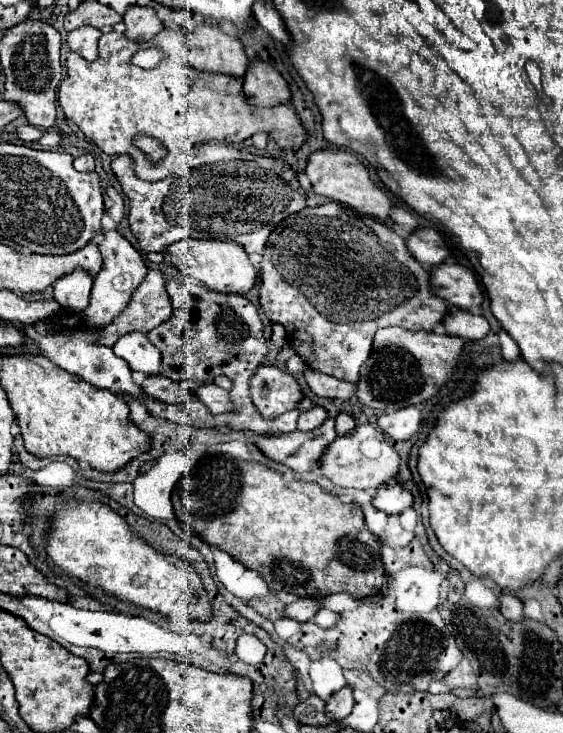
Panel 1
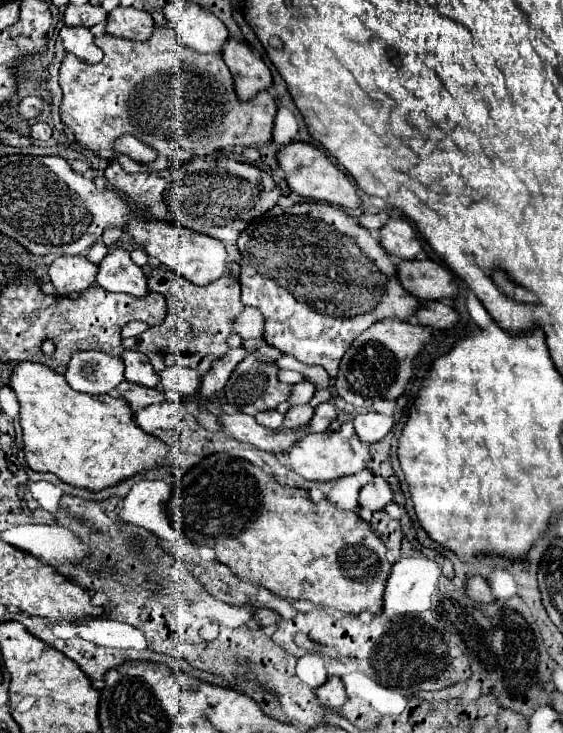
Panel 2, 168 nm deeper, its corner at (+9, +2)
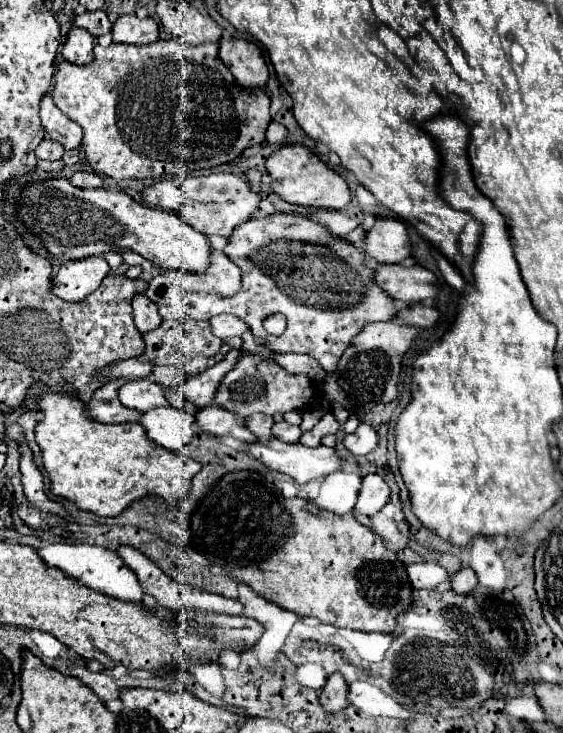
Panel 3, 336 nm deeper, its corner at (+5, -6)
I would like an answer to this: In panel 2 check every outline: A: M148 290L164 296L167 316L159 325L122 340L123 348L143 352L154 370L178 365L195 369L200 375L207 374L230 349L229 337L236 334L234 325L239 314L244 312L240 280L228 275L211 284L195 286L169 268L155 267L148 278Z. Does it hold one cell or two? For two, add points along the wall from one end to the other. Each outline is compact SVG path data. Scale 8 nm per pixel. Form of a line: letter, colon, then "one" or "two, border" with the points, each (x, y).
A: one

